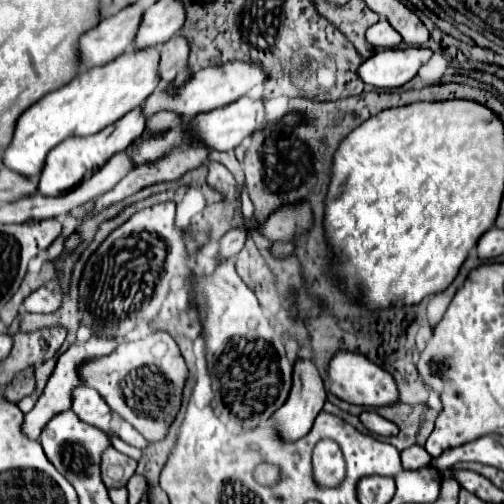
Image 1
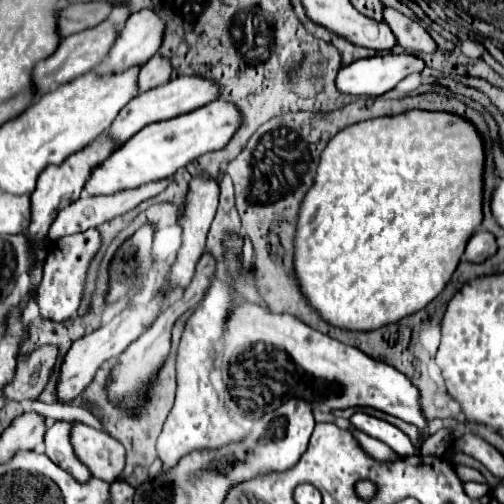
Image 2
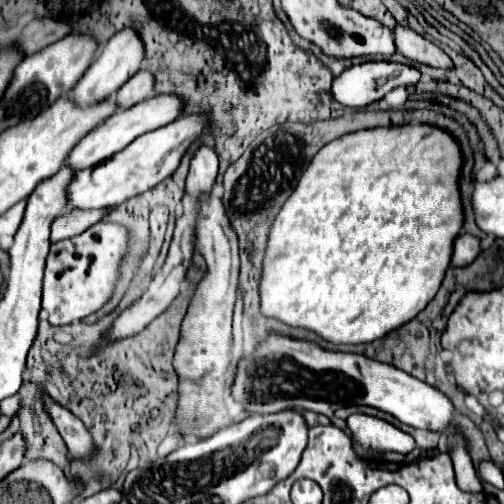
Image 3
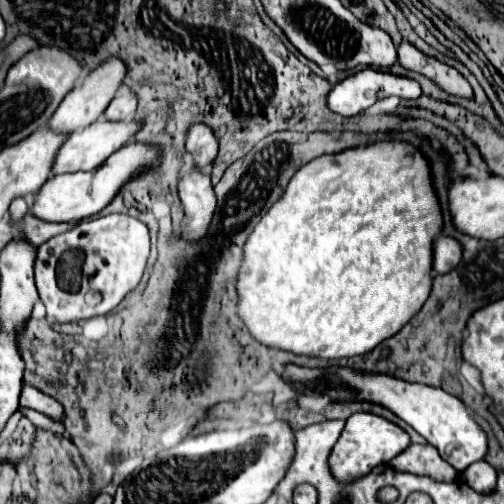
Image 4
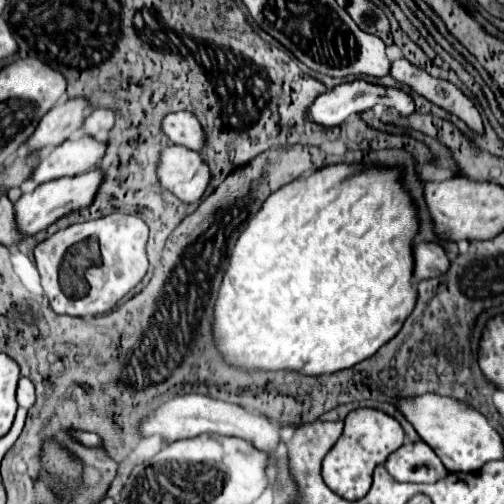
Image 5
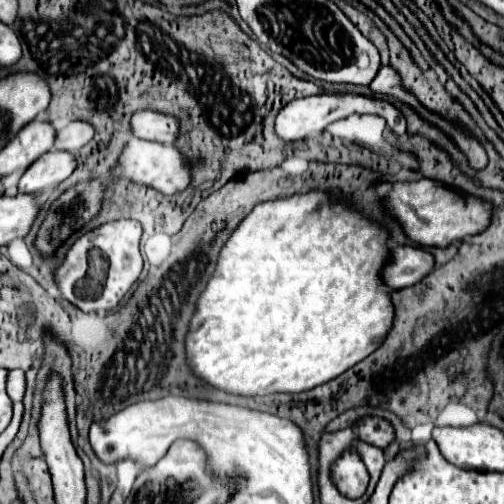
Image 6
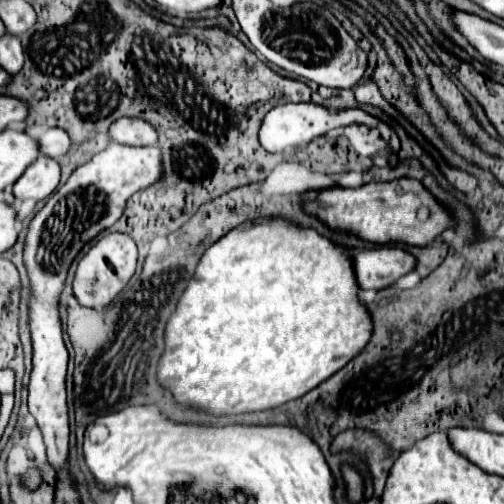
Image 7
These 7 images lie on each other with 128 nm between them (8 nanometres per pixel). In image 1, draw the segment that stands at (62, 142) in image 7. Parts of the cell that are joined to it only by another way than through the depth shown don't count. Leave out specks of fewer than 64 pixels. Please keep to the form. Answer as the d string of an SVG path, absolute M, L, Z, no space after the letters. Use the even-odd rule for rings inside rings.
M174 36L172 40L164 42L160 46L160 64L158 64L158 76L162 86L170 84L172 78L186 66L188 60L188 42L180 36Z

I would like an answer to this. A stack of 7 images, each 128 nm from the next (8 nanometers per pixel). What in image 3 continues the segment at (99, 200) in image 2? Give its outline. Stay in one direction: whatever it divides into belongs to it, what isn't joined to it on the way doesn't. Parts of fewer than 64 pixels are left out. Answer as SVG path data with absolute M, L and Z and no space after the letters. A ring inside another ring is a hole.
M74 210L64 216L58 216L50 228L50 242L58 242L64 238L72 238L76 234L82 234L86 228L100 222L106 212L108 210L100 210L100 212L98 210Z

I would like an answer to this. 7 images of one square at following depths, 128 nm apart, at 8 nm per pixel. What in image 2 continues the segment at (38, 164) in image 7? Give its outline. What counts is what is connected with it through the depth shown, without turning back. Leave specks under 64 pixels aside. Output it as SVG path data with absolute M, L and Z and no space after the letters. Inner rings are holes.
M178 76L176 80L170 80L164 86L152 88L152 90L142 92L136 98L132 98L130 104L126 104L122 108L122 112L116 116L116 120L108 128L106 136L112 138L112 142L116 146L122 146L136 132L140 132L144 126L148 126L152 122L160 122L160 120L168 120L168 118L176 118L176 116L188 114L188 112L192 112L192 110L216 100L216 94L218 94L218 86L214 82L210 82L210 80L202 80L198 76Z

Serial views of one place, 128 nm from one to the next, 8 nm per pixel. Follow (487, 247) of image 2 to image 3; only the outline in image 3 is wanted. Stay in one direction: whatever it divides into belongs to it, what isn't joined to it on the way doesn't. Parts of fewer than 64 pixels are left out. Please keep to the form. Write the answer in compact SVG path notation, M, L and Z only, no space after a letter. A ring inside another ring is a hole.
M462 234L454 240L454 250L452 250L452 266L466 266L470 264L480 252L480 242L478 238L470 234Z

